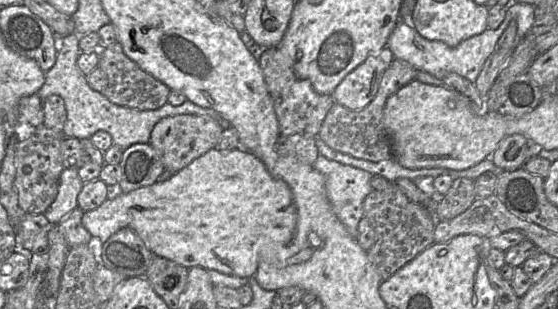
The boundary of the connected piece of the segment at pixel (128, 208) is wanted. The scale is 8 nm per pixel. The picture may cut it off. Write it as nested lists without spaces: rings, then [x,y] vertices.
[[[241,149],[209,150],[169,179],[141,187],[128,193],[112,192],[98,208],[86,211],[82,224],[92,235],[105,243],[119,229],[129,227],[143,240],[153,255],[187,268],[214,269],[223,274],[249,279],[255,276],[260,251],[268,245],[288,245],[294,237],[297,209],[286,182],[275,178],[264,163]]]

